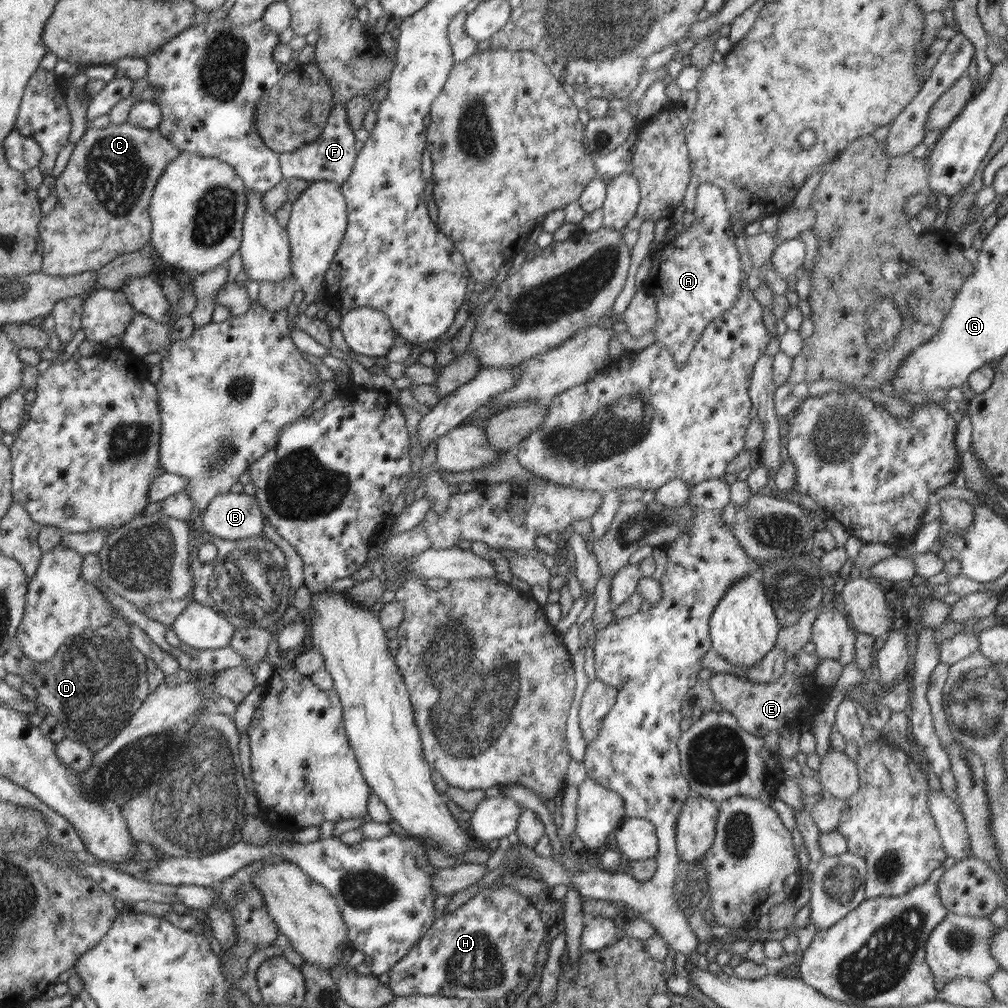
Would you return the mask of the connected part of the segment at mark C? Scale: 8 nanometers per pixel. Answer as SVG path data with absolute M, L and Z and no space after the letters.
M128 122L107 128L87 128L62 173L56 177L55 192L59 199L55 208L44 214L39 222L43 244L43 273L53 277L99 271L114 257L134 252L149 244L152 223L149 215L150 199L158 179L179 151L157 129L146 130Z

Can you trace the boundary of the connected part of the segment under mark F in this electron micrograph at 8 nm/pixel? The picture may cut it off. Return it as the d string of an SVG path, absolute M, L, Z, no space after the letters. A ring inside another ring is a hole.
M338 102L329 114L321 136L313 143L298 147L295 151L279 153L279 163L285 178L300 178L309 183L330 181L341 185L352 174L356 152L356 138L347 117L346 102Z

